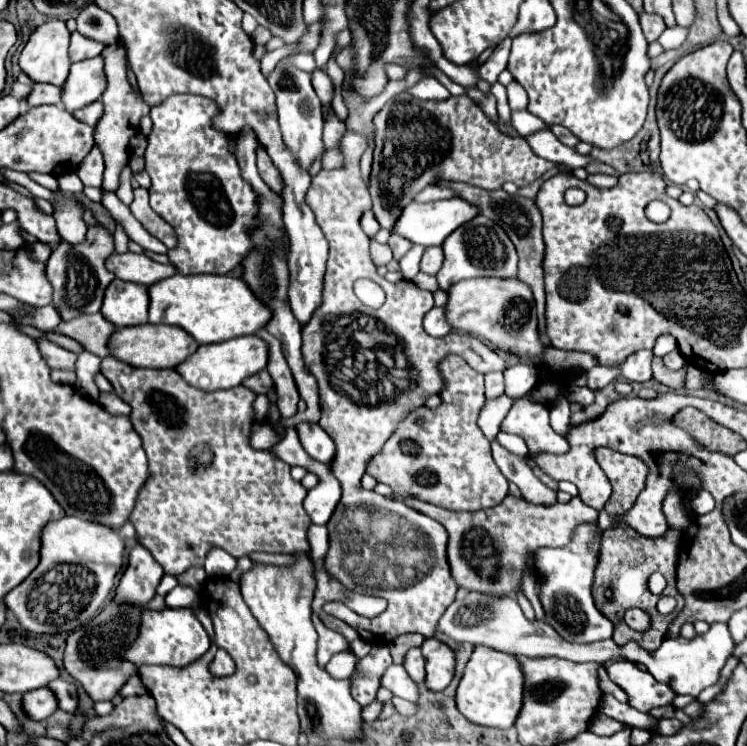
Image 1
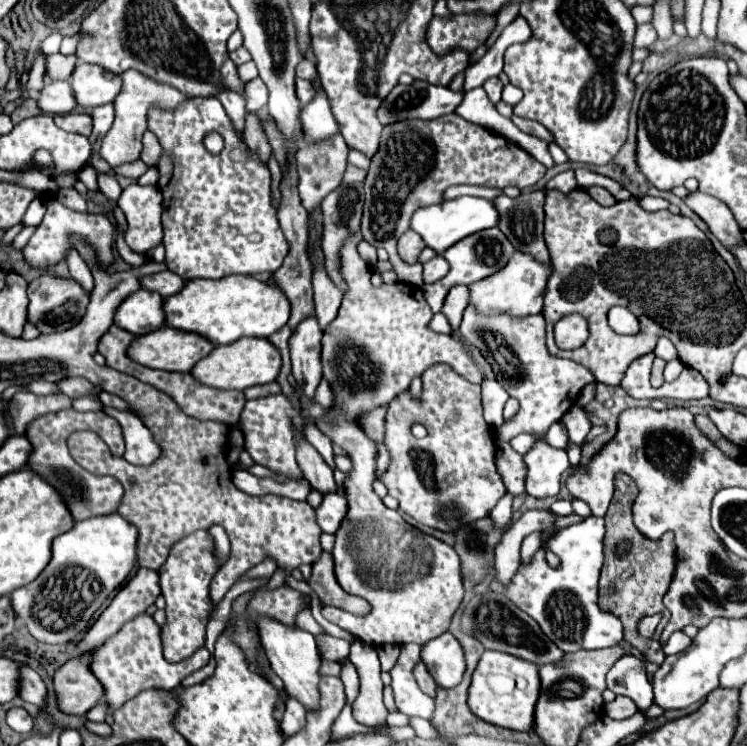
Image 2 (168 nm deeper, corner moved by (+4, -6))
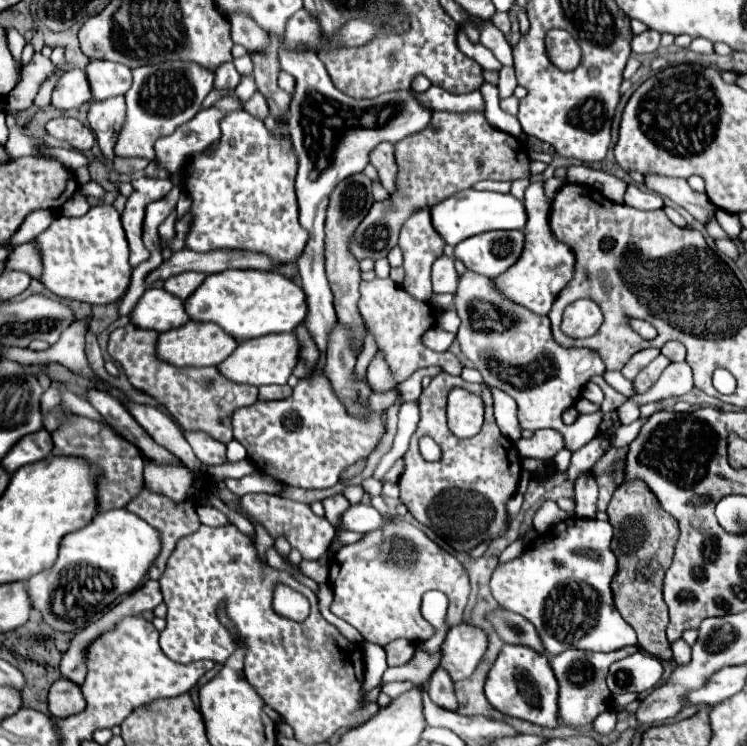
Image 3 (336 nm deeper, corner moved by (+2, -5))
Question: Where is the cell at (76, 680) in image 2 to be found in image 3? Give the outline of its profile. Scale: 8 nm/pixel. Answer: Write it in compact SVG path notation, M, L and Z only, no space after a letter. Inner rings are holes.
M60 678L52 684L48 692L48 710L54 718L68 718L86 708L86 700L80 692L80 686Z

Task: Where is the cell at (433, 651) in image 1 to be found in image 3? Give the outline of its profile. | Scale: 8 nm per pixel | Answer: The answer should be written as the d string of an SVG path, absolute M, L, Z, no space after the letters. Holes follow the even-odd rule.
M472 624L452 626L442 644L442 668L454 682L468 678L482 660L488 646L488 634Z

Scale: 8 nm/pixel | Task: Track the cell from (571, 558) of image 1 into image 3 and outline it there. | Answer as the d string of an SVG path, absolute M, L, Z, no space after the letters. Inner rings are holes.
M568 518L562 520L554 526L550 526L544 534L538 534L524 552L504 564L498 564L498 568L492 574L490 588L492 596L496 602L510 612L522 614L528 622L534 624L538 630L538 636L542 638L544 652L550 656L556 656L568 648L578 648L578 650L592 650L592 652L612 652L628 644L636 644L636 634L634 628L630 628L624 618L618 614L610 590L610 582L616 574L616 556L610 548L612 540L612 526L608 522L600 520L584 520L584 518ZM580 548L590 548L600 554L598 560L584 558L574 554Z

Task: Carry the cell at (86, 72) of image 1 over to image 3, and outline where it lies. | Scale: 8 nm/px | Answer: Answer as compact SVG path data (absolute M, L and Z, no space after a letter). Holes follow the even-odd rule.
M92 60L86 66L86 74L88 74L94 100L126 94L132 86L132 70L118 62Z

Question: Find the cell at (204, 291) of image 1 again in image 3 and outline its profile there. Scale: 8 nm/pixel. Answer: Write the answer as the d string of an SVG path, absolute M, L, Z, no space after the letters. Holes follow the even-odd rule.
M224 270L220 274L210 274L204 280L204 284L186 300L186 312L192 320L222 326L236 340L248 340L272 332L294 330L304 322L308 306L302 286L278 272Z

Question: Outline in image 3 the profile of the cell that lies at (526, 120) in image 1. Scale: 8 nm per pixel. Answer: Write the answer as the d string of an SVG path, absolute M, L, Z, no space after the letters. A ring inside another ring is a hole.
M502 66L500 68L500 82L498 82L500 98L512 96L516 86L518 86L518 82L516 82L516 76L514 76L514 68L512 66Z

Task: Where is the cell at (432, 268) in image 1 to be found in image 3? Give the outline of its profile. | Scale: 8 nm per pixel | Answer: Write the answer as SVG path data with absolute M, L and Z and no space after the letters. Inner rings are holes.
M440 256L432 266L432 284L436 294L454 294L458 286L458 272L454 268L454 260L448 256Z

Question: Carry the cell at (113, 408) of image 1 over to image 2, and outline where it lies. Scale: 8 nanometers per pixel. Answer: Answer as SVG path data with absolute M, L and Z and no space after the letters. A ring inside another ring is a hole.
M104 407L104 411L114 417L122 431L124 431L124 439L126 439L126 453L124 459L132 465L150 465L152 461L158 459L160 449L158 445L152 441L150 431L144 427L144 423L130 411L120 411L114 407Z

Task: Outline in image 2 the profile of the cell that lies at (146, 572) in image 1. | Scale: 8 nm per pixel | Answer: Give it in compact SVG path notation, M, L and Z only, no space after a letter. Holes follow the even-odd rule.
M140 567L136 575L116 593L112 603L104 609L104 613L90 627L90 631L84 635L82 643L78 645L80 653L98 649L108 637L118 633L126 621L144 613L156 601L158 595L160 595L158 573Z

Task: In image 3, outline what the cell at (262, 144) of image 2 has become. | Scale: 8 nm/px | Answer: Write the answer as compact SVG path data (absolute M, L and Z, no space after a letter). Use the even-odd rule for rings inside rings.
M256 90L254 92L254 96L244 104L244 110L248 112L248 114L252 114L252 116L256 116L256 118L260 118L260 120L264 120L270 112L268 112L268 104L266 104L266 98Z

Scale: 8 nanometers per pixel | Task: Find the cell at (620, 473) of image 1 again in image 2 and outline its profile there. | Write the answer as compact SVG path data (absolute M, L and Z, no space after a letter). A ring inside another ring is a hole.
M620 473L614 479L614 499L606 513L606 537L604 537L604 567L598 581L598 603L602 611L616 615L624 626L624 643L632 645L642 653L642 657L650 663L660 665L664 661L664 651L658 643L662 629L670 619L670 611L664 607L662 597L668 591L668 583L672 581L672 571L676 565L676 547L674 535L664 533L660 539L650 541L632 523L632 503L638 495L636 483ZM662 613L662 621L656 627L654 639L644 639L636 633L636 623L640 617Z

